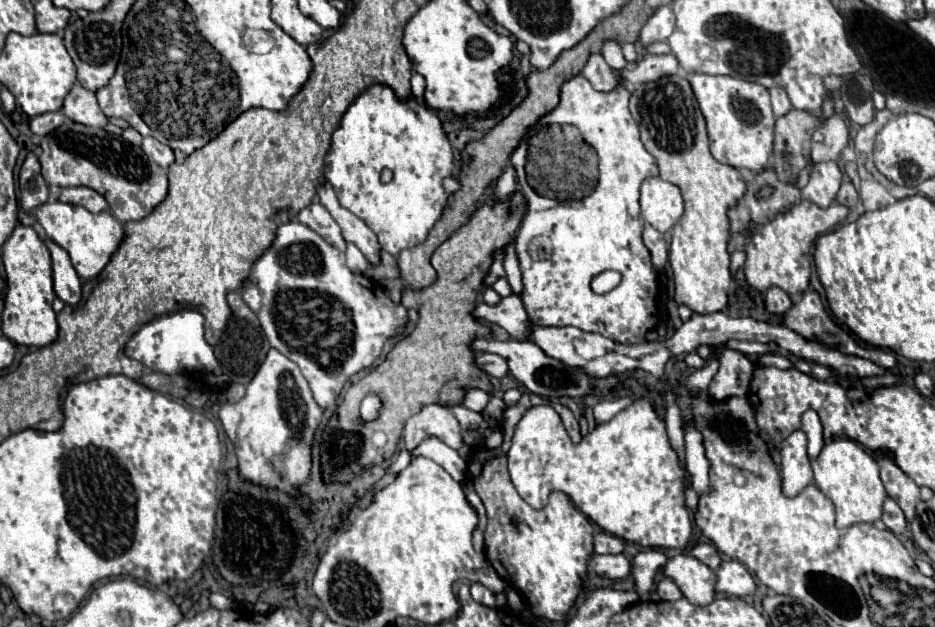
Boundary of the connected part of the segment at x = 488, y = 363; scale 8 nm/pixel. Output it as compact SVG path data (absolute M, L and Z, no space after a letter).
M478 353L476 363L480 369L484 369L492 377L504 377L508 373L506 359L500 355L494 355L494 353Z

